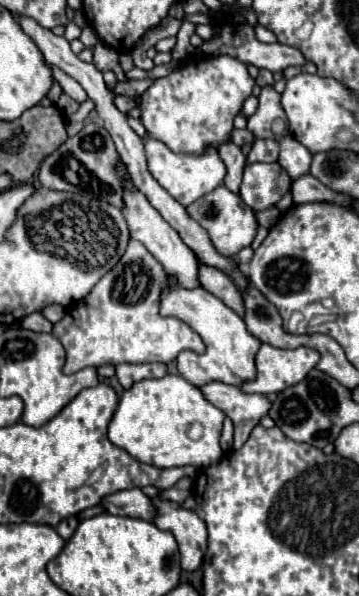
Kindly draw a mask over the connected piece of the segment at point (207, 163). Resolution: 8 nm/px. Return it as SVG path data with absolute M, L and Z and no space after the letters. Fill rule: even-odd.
M147 134L143 138L143 144L145 144L145 156L147 156L149 172L179 204L189 206L195 200L199 200L201 196L215 190L219 184L223 184L225 164L219 158L217 148L205 148L203 154L175 154L161 140L153 138L151 134Z

